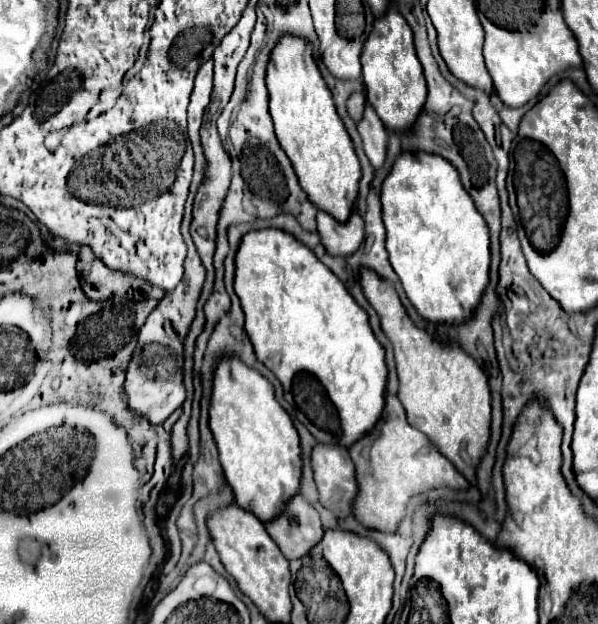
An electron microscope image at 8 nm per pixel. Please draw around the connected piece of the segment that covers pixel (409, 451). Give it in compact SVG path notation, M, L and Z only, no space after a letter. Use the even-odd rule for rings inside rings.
M386 397L386 409L376 429L350 447L350 457L356 465L356 479L360 493L354 501L354 515L366 529L382 533L398 533L398 525L406 515L410 497L428 493L438 487L468 489L468 481L456 471L456 467L428 441L424 433L408 425L406 411L398 397ZM416 457L420 459L408 459Z

